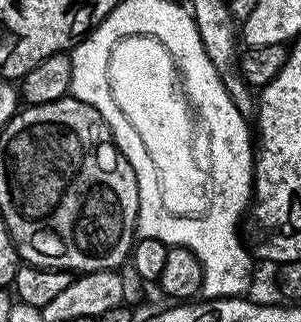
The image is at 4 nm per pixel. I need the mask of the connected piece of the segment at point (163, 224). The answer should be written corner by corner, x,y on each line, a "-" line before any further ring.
93,29
73,47
71,51
71,84
69,85
72,97
91,104
103,116
103,120
109,126
113,134
113,141
121,149
121,155
131,164
135,172
135,180
139,188
139,208
137,209
136,233
143,238
154,238
164,242
166,246
182,246
191,252
199,260
203,267
203,284
201,294
206,299
215,298
240,298
246,293
249,286
249,277
253,274
254,255
241,243
241,234
237,229
241,226
241,217
247,214
253,197
253,163
255,161
255,142
251,137
251,126
247,123
246,115
235,108
235,100
227,92
227,88
221,79
222,71
213,73
213,130
205,126
205,118
201,118
201,110
193,114
195,118
195,130
207,132
211,138
209,142
215,142
215,154
205,156
203,164
195,168
195,172
201,172
203,182
209,182
209,190
215,192
215,205
211,206
211,214
203,216
205,222
181,222
171,218
159,200
155,172
151,166
151,160
147,162
147,156
139,144
139,138
131,130
131,126
125,122
125,118
117,112
113,106
105,76
103,76
103,46
95,46
95,32

